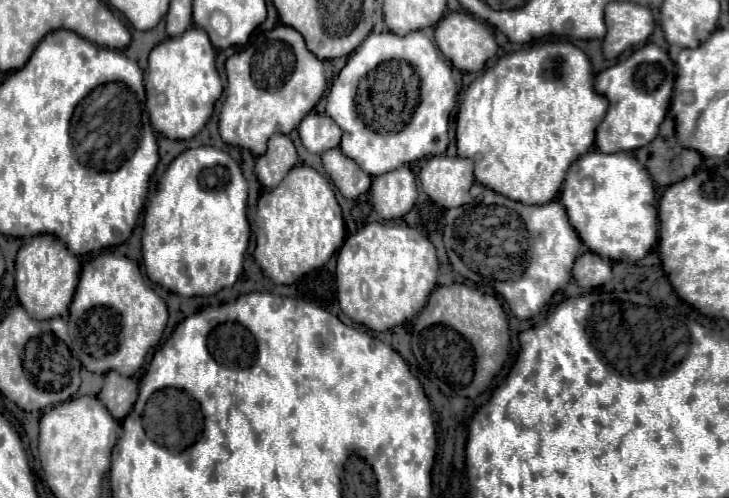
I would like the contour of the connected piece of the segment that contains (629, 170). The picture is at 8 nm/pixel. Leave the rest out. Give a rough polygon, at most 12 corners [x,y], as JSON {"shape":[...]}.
{"shape":[[590,150],[562,194],[582,242],[642,260],[656,190],[628,152]]}

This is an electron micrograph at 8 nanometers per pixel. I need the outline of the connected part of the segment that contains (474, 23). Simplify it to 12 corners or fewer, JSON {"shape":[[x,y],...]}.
{"shape":[[468,12],[436,24],[440,52],[462,72],[498,50],[494,28]]}

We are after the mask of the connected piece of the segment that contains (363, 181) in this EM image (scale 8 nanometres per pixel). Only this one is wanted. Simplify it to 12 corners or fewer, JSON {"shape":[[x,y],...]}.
{"shape":[[340,148],[322,154],[326,174],[344,198],[370,188],[370,176]]}

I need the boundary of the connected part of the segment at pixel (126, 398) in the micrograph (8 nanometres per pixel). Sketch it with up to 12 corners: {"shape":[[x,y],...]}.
{"shape":[[106,380],[100,400],[116,420],[126,418],[138,396],[134,380]]}

